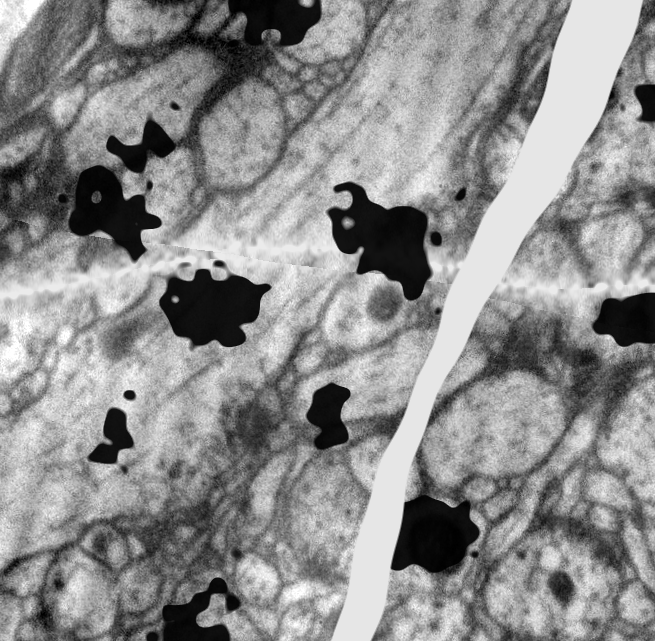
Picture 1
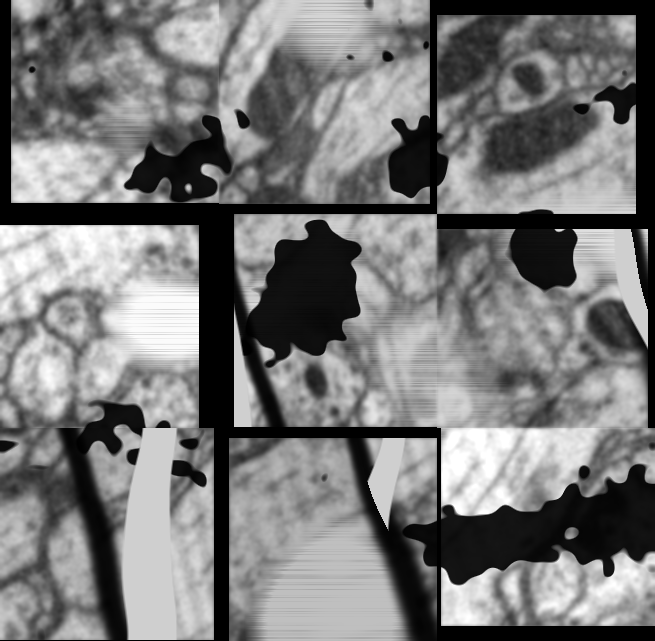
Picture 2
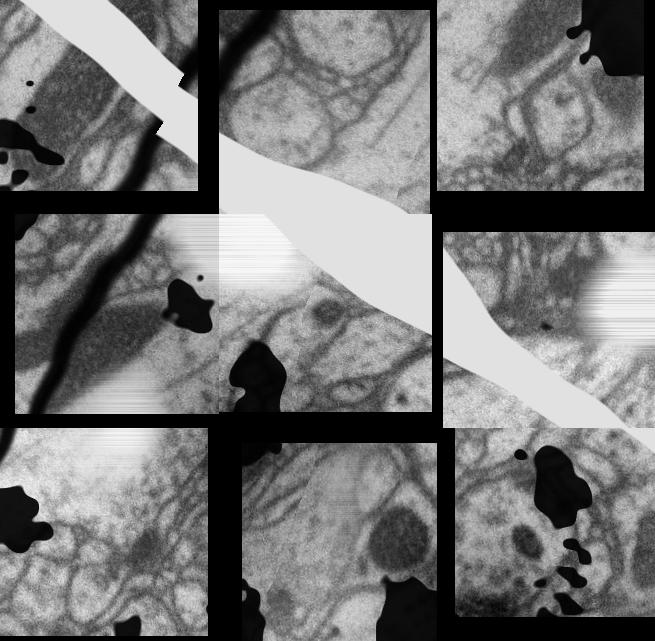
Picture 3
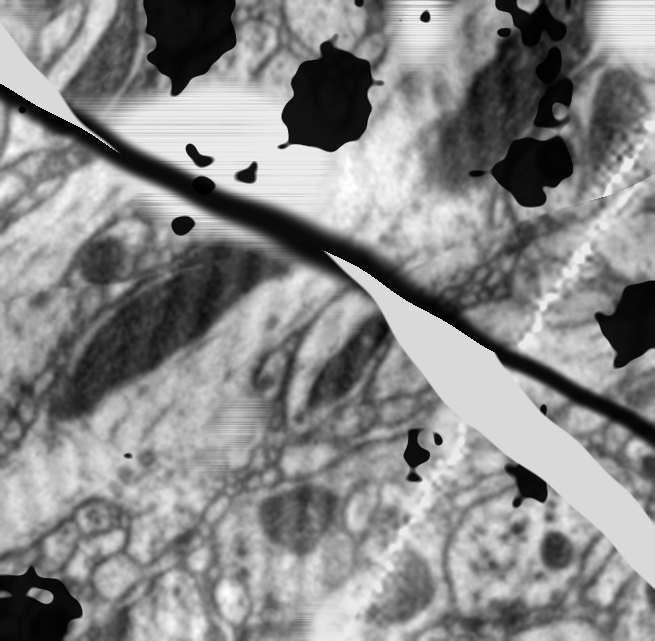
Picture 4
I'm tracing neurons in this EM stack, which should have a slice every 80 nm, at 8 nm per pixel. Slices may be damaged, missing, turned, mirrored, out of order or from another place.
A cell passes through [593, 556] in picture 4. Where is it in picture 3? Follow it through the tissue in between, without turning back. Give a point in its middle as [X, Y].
[560, 584]

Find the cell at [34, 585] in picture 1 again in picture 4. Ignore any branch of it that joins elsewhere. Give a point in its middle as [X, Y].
[57, 546]

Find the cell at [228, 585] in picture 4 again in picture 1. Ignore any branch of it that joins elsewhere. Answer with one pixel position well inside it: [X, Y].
[256, 581]

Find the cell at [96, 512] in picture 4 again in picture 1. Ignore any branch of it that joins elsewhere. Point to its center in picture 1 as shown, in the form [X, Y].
[104, 541]

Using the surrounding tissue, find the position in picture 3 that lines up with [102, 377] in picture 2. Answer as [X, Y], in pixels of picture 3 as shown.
[95, 600]

